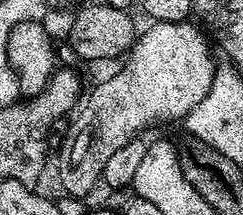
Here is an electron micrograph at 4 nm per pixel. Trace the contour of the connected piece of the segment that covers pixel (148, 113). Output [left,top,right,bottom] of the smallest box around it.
[58,20,216,198]

